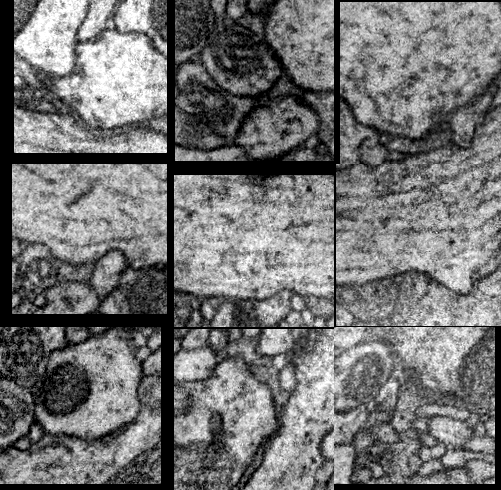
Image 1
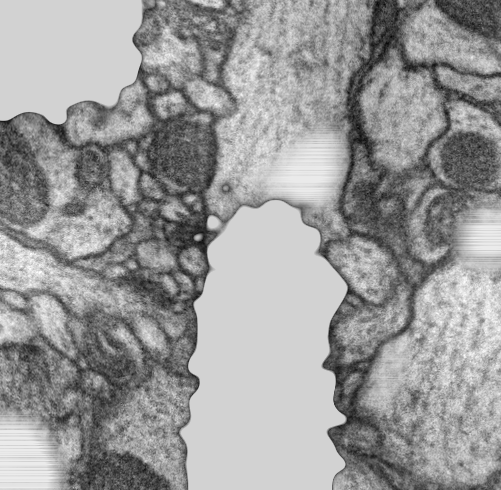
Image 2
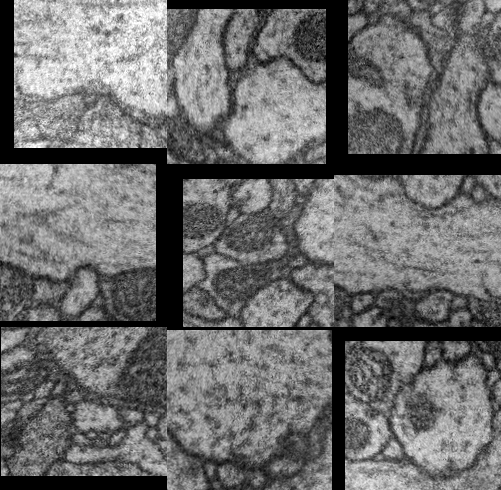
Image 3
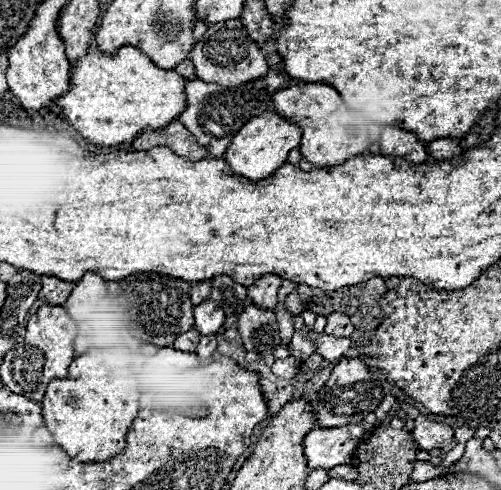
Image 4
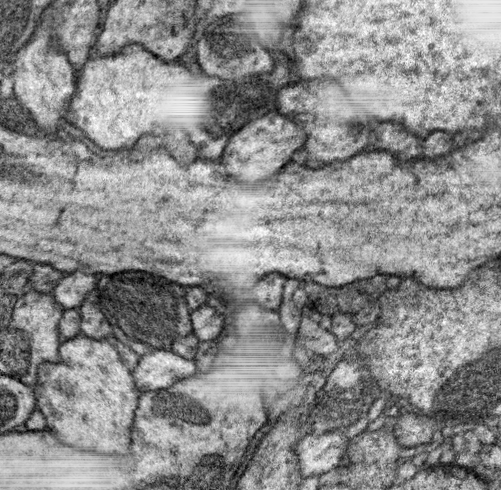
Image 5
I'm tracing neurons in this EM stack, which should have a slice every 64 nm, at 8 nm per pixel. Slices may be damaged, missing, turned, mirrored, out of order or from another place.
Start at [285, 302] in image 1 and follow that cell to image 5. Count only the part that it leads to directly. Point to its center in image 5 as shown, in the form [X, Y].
[269, 291]

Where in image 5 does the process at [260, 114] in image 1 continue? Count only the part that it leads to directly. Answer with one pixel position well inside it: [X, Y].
[260, 150]

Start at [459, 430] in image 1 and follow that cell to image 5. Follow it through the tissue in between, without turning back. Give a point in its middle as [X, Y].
[411, 432]

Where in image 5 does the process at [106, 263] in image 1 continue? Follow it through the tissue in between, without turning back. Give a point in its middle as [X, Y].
[69, 291]

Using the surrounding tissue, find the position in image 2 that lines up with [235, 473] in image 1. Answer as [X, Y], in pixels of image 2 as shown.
[18, 226]

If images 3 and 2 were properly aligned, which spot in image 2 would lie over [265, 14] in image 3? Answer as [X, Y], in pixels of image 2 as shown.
[487, 107]

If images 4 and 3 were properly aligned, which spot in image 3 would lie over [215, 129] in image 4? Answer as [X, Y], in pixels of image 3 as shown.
[231, 295]

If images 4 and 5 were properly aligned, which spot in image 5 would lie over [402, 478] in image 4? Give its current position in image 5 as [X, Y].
[392, 476]

